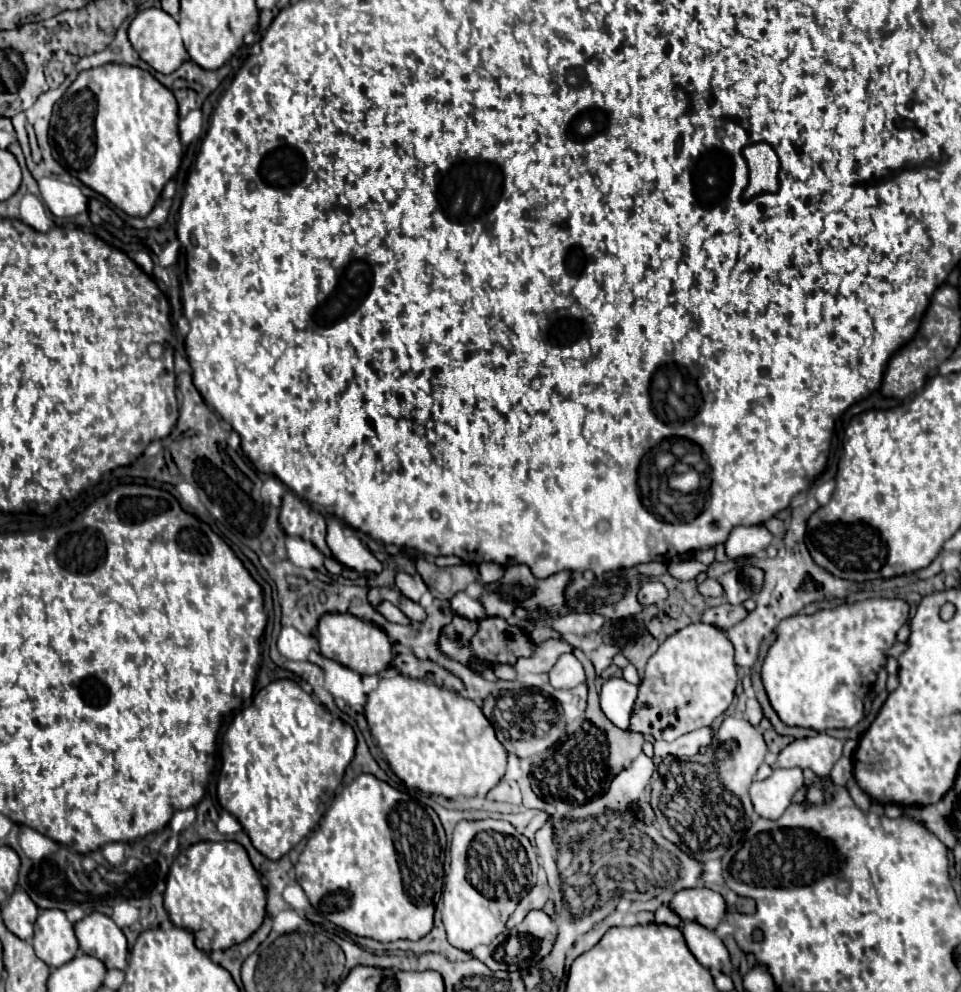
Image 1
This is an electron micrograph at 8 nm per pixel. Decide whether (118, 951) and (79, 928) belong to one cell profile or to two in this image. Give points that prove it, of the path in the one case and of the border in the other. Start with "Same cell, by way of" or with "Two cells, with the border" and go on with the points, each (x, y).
Same cell, by way of (118, 958), (94, 938)

